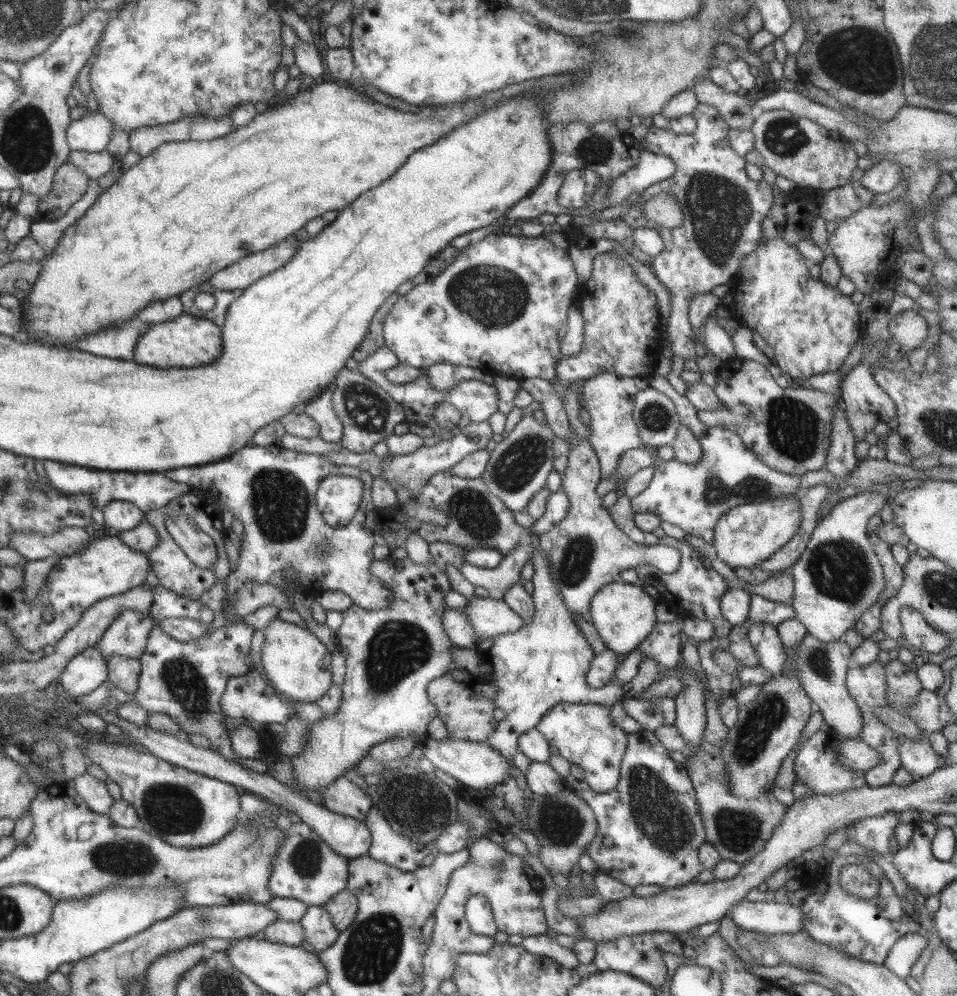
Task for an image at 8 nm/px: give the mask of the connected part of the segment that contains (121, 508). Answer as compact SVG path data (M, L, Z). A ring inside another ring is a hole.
M112 501L103 508L105 526L109 532L120 533L136 528L145 518L145 512L134 503Z

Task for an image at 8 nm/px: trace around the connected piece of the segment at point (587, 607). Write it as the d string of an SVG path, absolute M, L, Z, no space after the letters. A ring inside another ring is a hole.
M542 378L523 379L520 382L521 389L529 392L532 398L540 403L548 426L555 436L569 441L571 445L568 452L568 468L562 474L562 488L570 500L570 510L562 521L548 532L539 535L539 549L542 556L550 562L552 581L560 590L566 608L572 615L578 614L584 620L592 622L592 598L602 586L619 580L622 570L650 564L659 571L671 575L680 567L682 556L677 548L663 542L652 546L638 544L618 528L608 507L602 504L602 498L596 493L596 486L604 478L601 475L599 458L589 444L589 440L571 434L572 429L564 402L553 385L554 382Z

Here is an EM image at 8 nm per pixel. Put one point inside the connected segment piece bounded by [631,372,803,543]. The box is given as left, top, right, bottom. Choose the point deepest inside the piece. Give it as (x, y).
(694, 496)

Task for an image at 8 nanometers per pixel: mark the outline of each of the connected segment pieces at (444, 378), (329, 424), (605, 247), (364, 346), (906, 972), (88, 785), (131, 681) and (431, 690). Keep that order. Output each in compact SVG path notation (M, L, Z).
M440 362L430 366L427 370L429 385L436 390L450 390L463 381L480 380L493 385L495 378L491 372L474 369L468 366L455 366Z
M332 382L322 394L305 403L305 413L319 427L319 437L328 443L340 443L344 437L343 422L333 408L334 389L336 384Z
M601 239L599 242L584 243L580 246L574 245L568 249L578 275L578 286L582 286L590 278L594 266L594 257L597 254L614 250L614 243L612 239Z
M396 293L390 295L376 312L370 324L368 334L366 334L364 341L352 355L358 363L363 362L367 357L375 353L378 348L385 345L383 338L383 323L390 313L390 310L394 307L394 304L398 301L398 298L399 295Z
M906 933L894 943L884 964L896 976L905 980L913 975L916 961L927 944L926 938L920 933Z
M85 773L84 775L78 775L72 781L72 784L75 786L76 793L79 794L82 801L92 812L108 815L110 806L112 806L114 800L105 782Z
M110 654L106 658L106 664L109 670L108 679L124 692L134 695L138 690L138 678L140 678L139 659Z
M452 674L435 678L427 686L428 698L438 708L438 714L446 725L449 736L455 739L469 741L486 741L492 731L497 730L498 722L494 719L497 710L495 701L482 695L478 687L469 682L458 682Z

